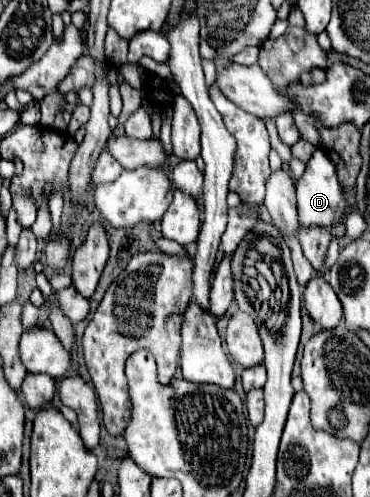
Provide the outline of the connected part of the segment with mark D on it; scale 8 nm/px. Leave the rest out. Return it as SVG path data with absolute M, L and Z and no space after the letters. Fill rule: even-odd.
M319 148L311 154L305 172L297 180L297 206L299 206L301 226L321 226L331 230L331 234L335 236L343 236L343 212L347 206L347 200L343 198L331 158L327 158L325 152L321 152ZM339 220L341 224L337 224Z

